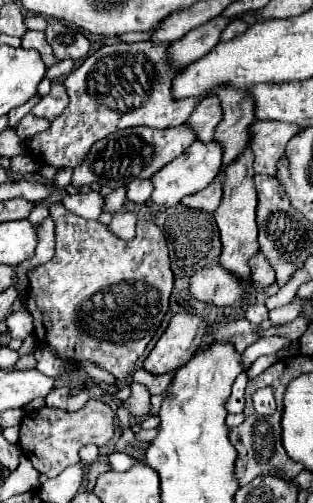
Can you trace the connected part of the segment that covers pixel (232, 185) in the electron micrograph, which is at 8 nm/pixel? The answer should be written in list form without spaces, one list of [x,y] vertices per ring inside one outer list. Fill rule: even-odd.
[[[249,147],[245,149],[245,155],[225,171],[223,179],[223,199],[217,207],[215,223],[219,227],[221,235],[221,257],[219,265],[225,267],[229,273],[239,277],[243,283],[251,283],[251,271],[249,271],[249,259],[259,251],[257,247],[257,223],[255,223],[255,207],[257,207],[257,191],[253,191],[253,159],[249,155]]]

